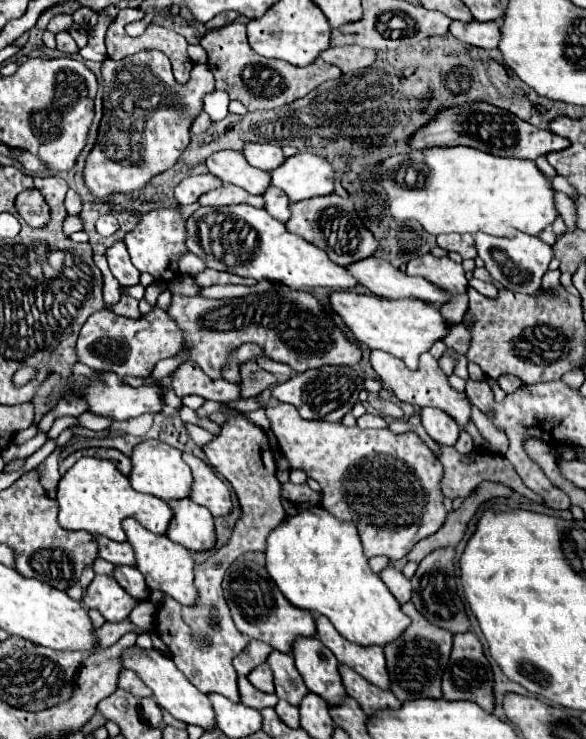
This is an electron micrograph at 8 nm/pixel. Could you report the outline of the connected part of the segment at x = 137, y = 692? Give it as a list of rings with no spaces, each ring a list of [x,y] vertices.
[[[123,669],[121,675],[119,675],[119,687],[129,691],[131,695],[135,697],[151,697],[151,691],[145,683],[141,683],[139,675],[135,671],[129,671],[129,669]]]

